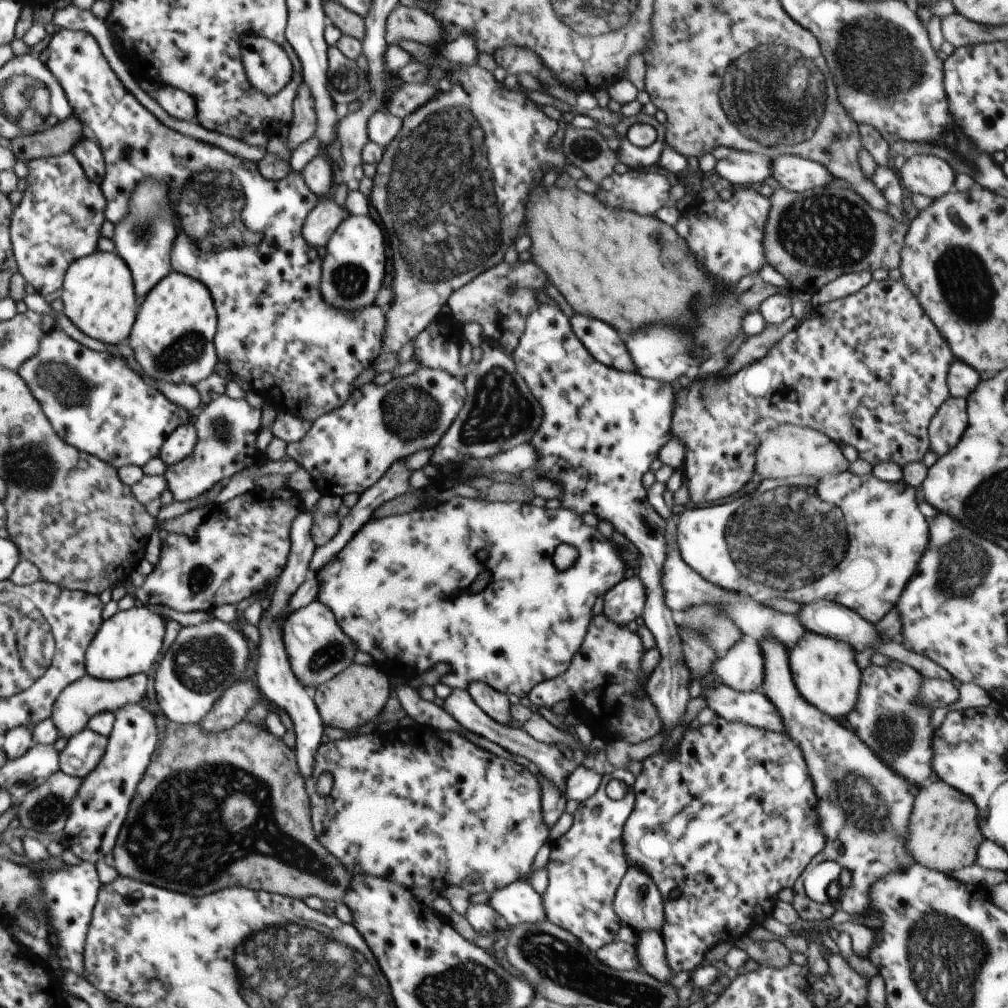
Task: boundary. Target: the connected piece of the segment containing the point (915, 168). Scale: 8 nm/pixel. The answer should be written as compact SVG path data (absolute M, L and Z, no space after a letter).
M916 154L906 159L900 171L900 182L912 193L931 199L954 189L956 171L948 161L931 154Z

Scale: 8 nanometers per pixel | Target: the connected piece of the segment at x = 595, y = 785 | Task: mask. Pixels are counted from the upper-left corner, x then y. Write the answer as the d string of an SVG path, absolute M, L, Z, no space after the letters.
M582 765L578 766L566 780L565 797L567 800L576 800L580 803L588 800L600 788L602 778L604 776L600 768L589 769Z

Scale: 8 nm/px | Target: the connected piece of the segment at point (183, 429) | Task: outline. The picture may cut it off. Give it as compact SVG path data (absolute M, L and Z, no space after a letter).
M186 423L178 426L177 430L172 432L160 448L159 458L167 466L180 463L181 460L188 458L196 450L199 438L195 424Z

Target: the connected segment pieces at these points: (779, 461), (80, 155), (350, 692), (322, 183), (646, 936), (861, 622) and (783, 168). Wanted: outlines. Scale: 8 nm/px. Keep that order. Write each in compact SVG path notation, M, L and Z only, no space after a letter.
M782 424L770 430L756 448L756 474L765 479L785 479L786 477L807 476L824 479L848 471L849 462L842 455L840 447L823 432L813 428Z
M86 131L84 137L72 148L72 151L73 155L81 161L90 180L101 184L106 172L106 163L100 144Z
M358 663L351 664L344 672L318 686L311 695L323 724L347 731L360 728L378 718L386 706L386 701L392 696L389 678L384 673L380 673L376 667Z
M320 152L300 171L306 186L317 197L326 196L334 185L334 170L329 160L325 153Z
M656 930L641 932L636 947L642 972L653 976L662 984L672 984L672 970L666 960L666 948L662 935Z
M824 599L814 600L802 605L796 616L807 631L846 642L856 651L878 642L874 625L841 604Z
M782 155L772 162L772 178L792 192L825 189L836 179L822 164L800 155Z

